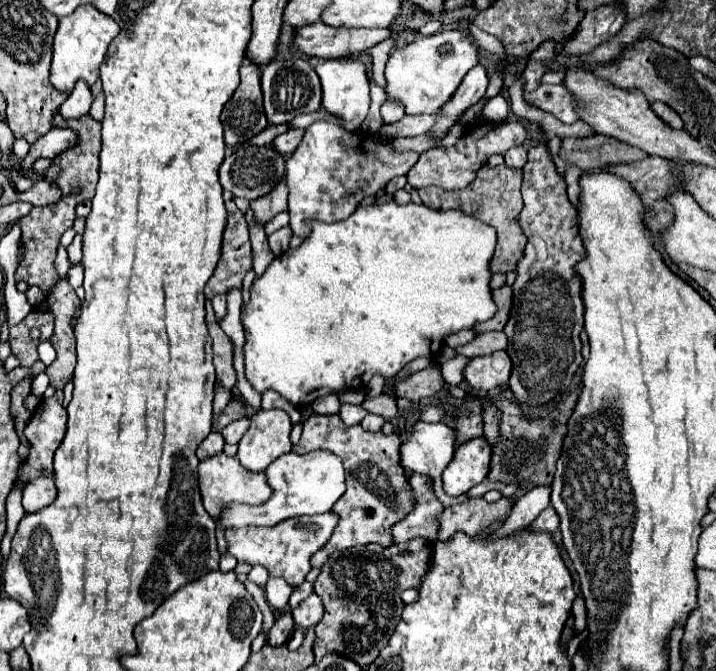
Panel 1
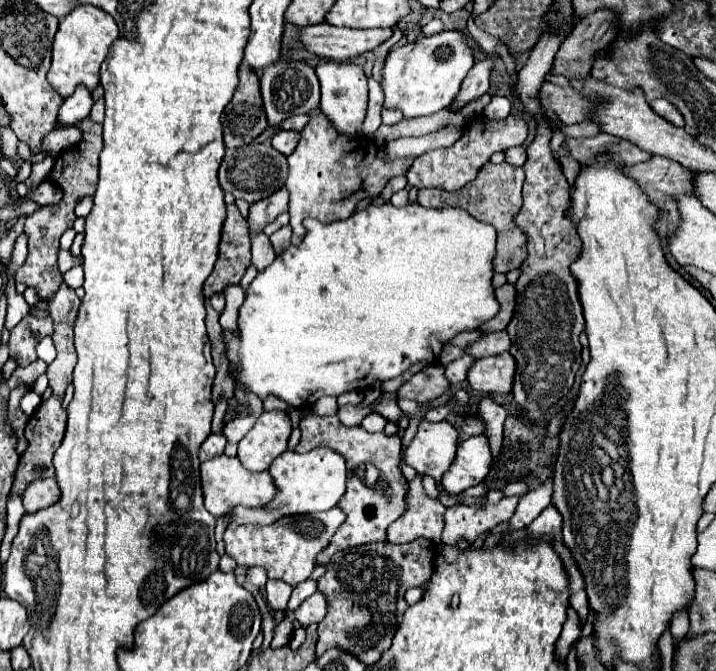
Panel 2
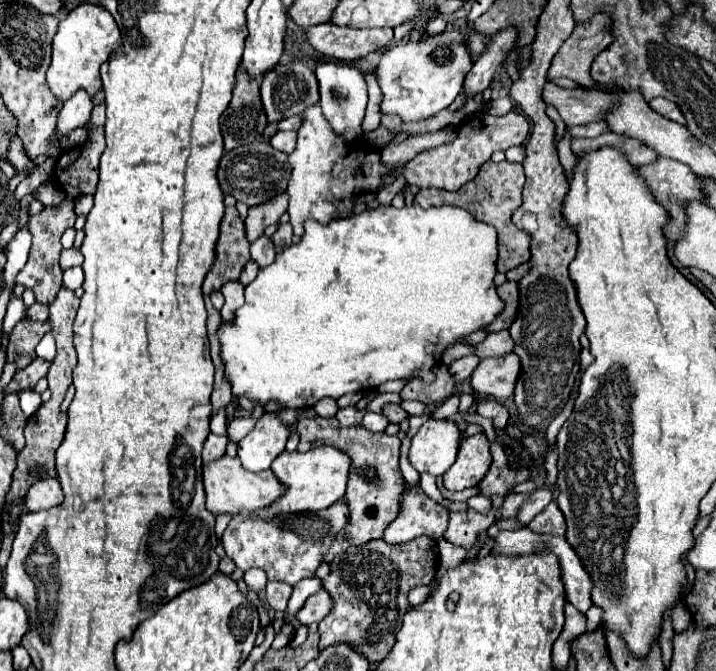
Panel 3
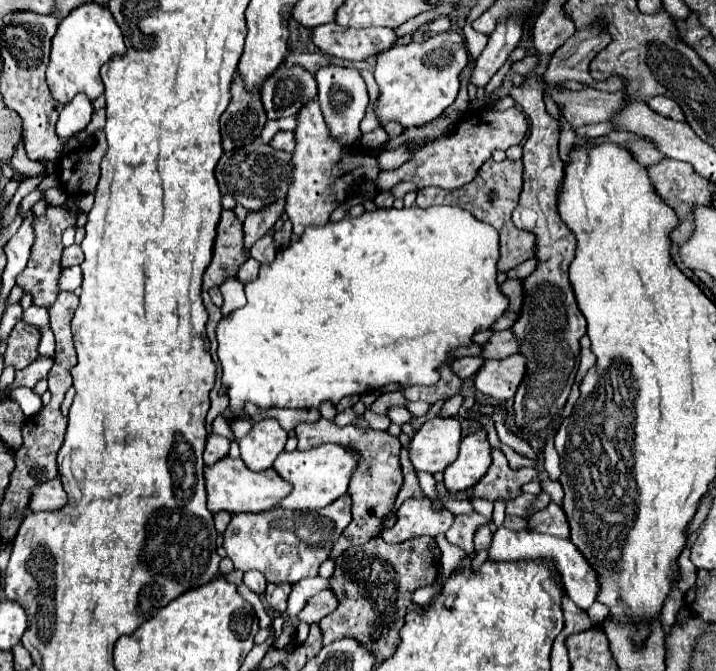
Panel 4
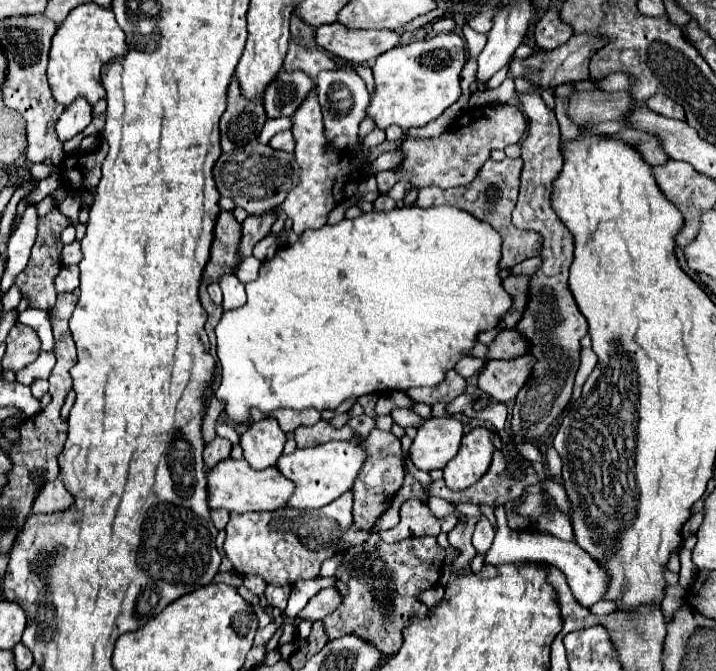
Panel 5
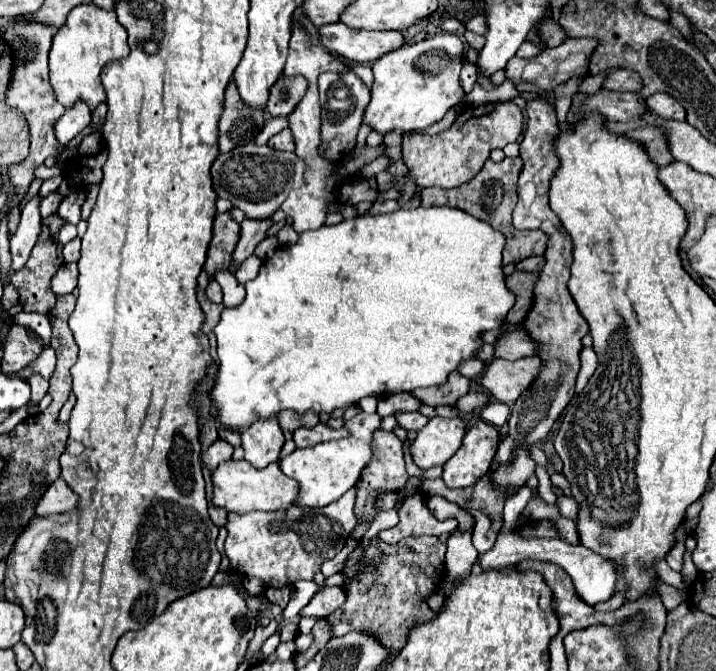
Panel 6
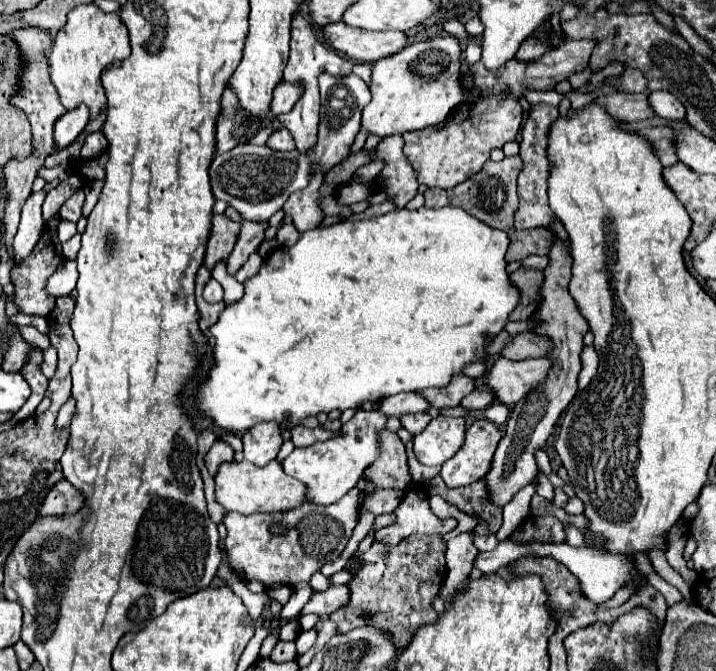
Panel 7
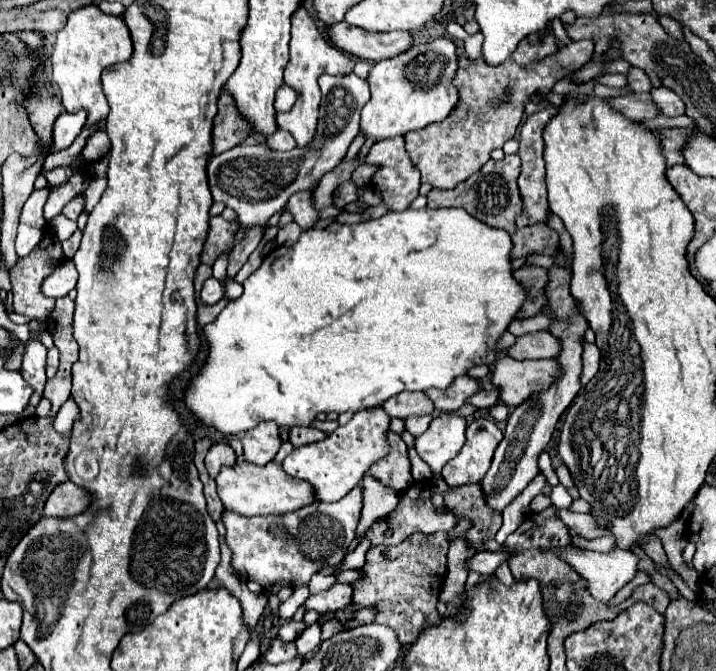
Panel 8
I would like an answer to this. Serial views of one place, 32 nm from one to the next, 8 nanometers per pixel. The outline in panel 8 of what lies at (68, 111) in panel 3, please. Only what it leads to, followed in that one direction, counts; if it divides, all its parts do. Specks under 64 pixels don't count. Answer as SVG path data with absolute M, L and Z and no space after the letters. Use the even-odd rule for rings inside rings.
M76 110L72 114L64 112L56 124L54 124L54 150L64 150L74 142L74 138L80 134L80 130L86 124L86 112Z

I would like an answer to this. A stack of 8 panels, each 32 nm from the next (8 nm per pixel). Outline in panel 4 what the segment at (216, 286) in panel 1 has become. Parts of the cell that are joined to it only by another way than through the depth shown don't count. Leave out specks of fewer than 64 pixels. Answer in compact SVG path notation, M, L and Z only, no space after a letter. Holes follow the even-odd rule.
M224 210L218 236L214 242L214 258L204 274L204 290L220 286L226 278L236 278L240 266L248 260L248 252L244 246L244 230L242 222L236 218L234 210Z

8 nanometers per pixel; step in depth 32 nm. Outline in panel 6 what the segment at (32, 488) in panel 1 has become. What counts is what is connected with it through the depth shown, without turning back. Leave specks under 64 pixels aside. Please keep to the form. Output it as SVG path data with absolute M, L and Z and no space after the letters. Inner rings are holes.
M60 478L56 482L52 482L46 492L44 498L40 498L40 504L36 504L36 514L40 516L48 516L48 514L62 514L66 510L72 510L78 506L78 498L76 494L66 486L66 482Z

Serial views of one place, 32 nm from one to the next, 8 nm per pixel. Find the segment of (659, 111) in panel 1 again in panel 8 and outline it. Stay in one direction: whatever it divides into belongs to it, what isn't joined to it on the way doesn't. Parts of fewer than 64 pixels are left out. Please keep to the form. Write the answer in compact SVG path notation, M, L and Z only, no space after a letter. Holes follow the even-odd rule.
M656 88L650 92L652 102L656 104L658 112L666 118L674 118L674 116L682 116L684 114L684 102L668 88Z

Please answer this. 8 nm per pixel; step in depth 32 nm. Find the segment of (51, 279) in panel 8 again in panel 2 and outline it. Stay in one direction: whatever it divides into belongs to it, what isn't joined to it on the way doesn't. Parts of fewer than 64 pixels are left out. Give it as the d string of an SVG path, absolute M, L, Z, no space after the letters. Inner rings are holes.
M74 266L74 268L70 268L70 270L64 274L64 282L66 282L70 288L74 288L74 290L82 286L82 280L84 280L82 266Z

